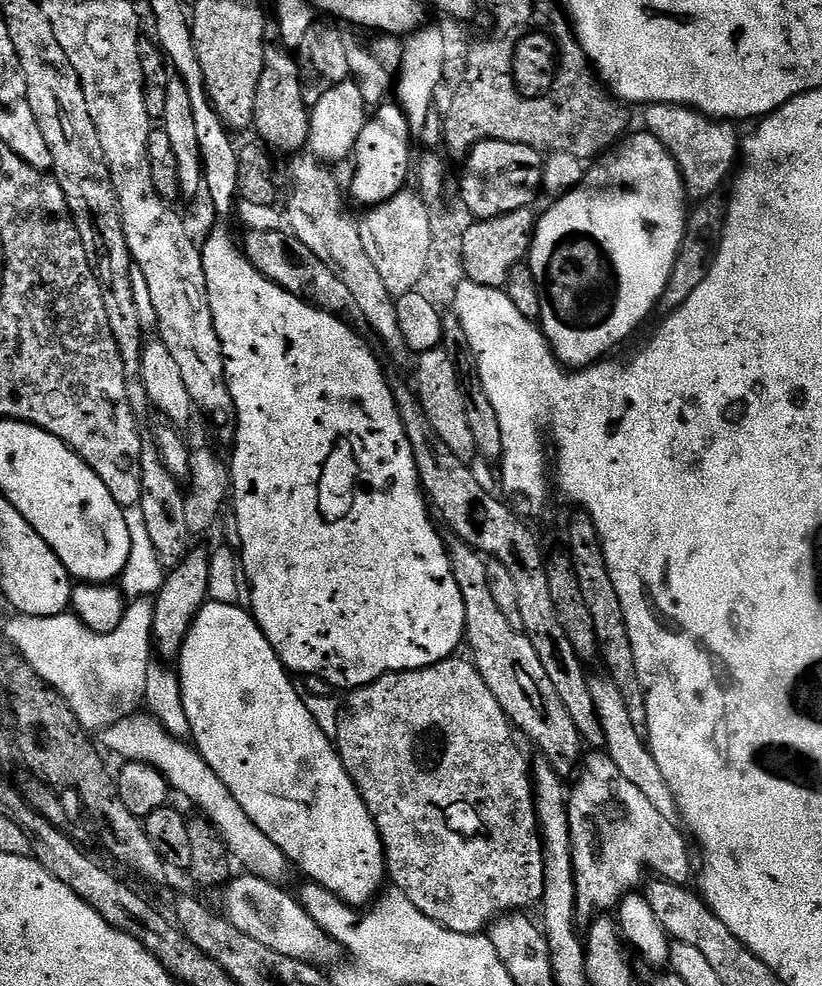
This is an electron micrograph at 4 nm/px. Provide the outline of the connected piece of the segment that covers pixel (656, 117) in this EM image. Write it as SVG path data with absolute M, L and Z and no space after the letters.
M650 104L643 112L643 127L654 134L654 138L658 138L674 158L684 179L685 193L696 202L707 196L717 195L724 179L733 175L734 165L742 148L741 133L736 133L737 125L714 120L711 116L704 116L701 112L677 104Z

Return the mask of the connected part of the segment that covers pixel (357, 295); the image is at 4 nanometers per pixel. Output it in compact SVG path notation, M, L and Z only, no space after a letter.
M296 154L291 157L292 165L288 172L292 175L292 189L288 192L288 212L286 208L286 224L293 236L296 236L350 290L354 298L354 306L359 319L364 319L376 331L376 336L388 347L388 352L404 364L410 359L408 343L402 338L402 326L398 326L398 310L396 297L386 290L382 277L374 262L370 262L370 254L366 254L366 246L362 246L362 234L359 223L344 209L345 193L340 193L340 184L332 177L331 167L325 166L311 154Z

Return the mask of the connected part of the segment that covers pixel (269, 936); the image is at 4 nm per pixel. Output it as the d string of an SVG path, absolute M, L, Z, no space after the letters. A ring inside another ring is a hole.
M240 874L230 879L224 892L224 908L231 924L238 926L242 934L254 938L254 942L262 942L262 946L270 946L278 954L295 960L305 960L317 966L331 965L337 959L338 945L327 936L310 918L310 914L300 905L299 899L280 889L279 883L264 880L261 876ZM332 960L332 961L331 961Z

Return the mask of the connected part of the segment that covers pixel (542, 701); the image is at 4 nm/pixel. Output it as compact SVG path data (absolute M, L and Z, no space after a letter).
M453 539L447 550L458 590L462 590L462 602L466 606L464 634L466 644L472 647L470 656L476 669L482 674L486 686L490 686L490 694L498 698L498 706L502 706L512 721L513 729L520 734L525 732L540 747L547 763L561 778L571 777L582 760L578 726L574 726L566 706L562 706L562 698L558 698L558 690L554 690L554 685L550 683L530 638L521 634L517 625L511 624L506 614L498 610L498 602L494 602L494 594L490 590L490 578L486 578L488 560L464 540Z

